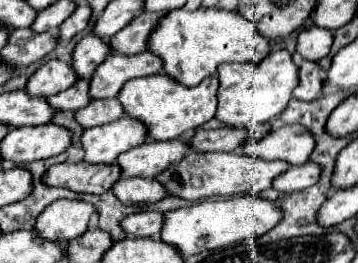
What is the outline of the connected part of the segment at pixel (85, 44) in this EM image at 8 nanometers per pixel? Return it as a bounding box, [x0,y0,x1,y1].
[72,34,110,78]

